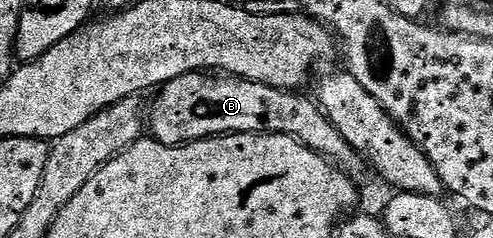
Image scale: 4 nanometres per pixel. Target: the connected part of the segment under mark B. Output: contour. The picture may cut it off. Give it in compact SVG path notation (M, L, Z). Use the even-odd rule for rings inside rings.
M196 72L177 76L177 80L169 80L154 95L155 103L149 106L149 134L156 142L166 146L186 146L189 142L201 142L205 138L218 138L225 134L284 134L296 138L313 152L317 152L328 162L335 163L340 170L352 176L365 166L364 159L333 128L327 115L319 109L314 101L302 98L302 93L293 90L273 88L269 84L250 82L234 76L212 76L207 72Z

